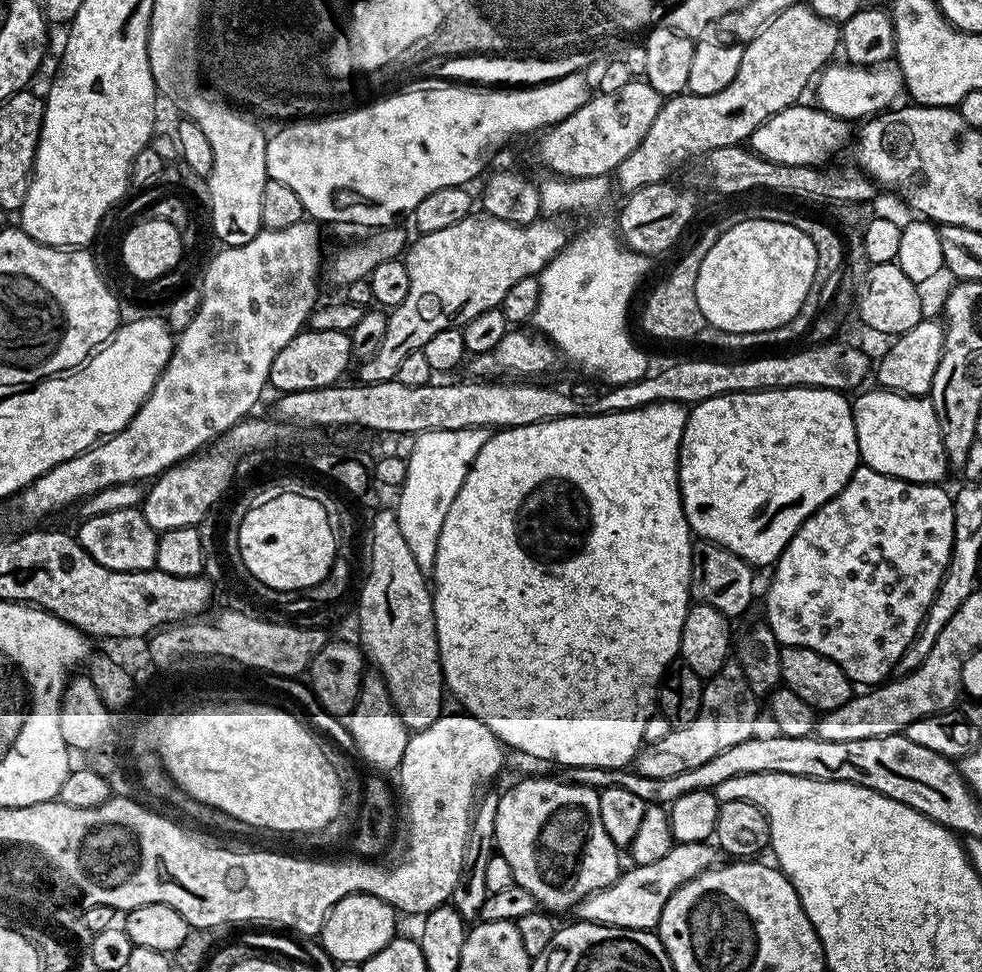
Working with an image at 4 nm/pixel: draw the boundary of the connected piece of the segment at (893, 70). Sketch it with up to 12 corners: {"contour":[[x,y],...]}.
{"contour":[[895,63],[825,67],[815,103],[849,122],[891,109],[905,91]]}

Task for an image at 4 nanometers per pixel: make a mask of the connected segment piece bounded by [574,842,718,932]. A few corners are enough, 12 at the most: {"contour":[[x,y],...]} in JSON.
{"contour":[[708,842],[673,843],[576,905],[590,924],[655,929],[683,884],[717,867]]}

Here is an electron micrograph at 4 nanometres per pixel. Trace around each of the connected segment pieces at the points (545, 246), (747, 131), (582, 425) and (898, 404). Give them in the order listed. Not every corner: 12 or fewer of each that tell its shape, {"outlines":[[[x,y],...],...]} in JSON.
{"outlines":[[[473,214],[417,235],[409,293],[359,383],[499,308],[570,232]],[[807,3],[744,44],[718,94],[663,101],[619,175],[658,184],[745,143],[837,55]],[[689,409],[489,435],[430,570],[447,691],[627,769],[677,659]],[[861,391],[861,461],[915,484],[950,465],[931,399]]]}

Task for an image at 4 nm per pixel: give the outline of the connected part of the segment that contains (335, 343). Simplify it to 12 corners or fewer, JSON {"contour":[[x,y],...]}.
{"contour":[[302,330],[270,366],[277,393],[330,388],[353,363],[348,333]]}

